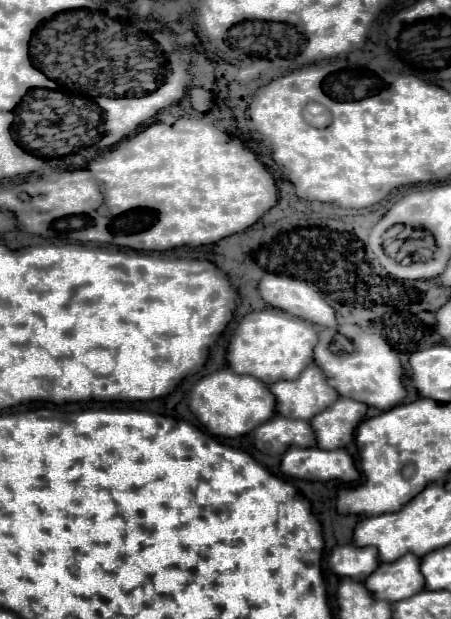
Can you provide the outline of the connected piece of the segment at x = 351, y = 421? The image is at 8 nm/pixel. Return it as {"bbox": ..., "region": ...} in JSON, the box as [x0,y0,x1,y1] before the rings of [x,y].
{"bbox":[310,398,368,450],"region":[[[340,398],[328,410],[320,412],[310,420],[318,446],[326,450],[344,448],[354,440],[354,432],[362,418],[366,416],[368,406],[350,398]]]}

